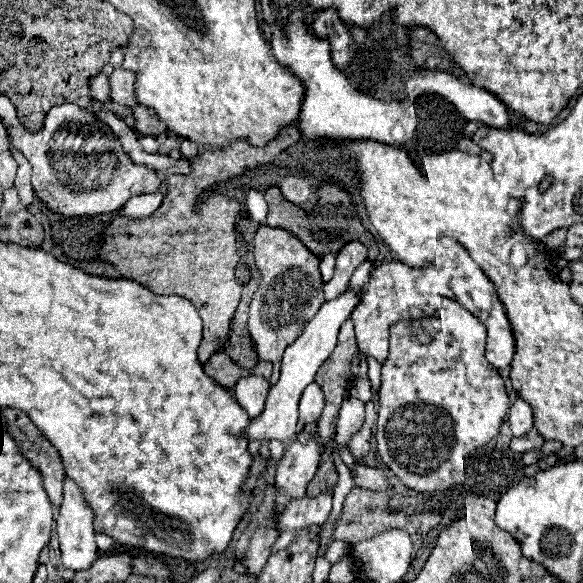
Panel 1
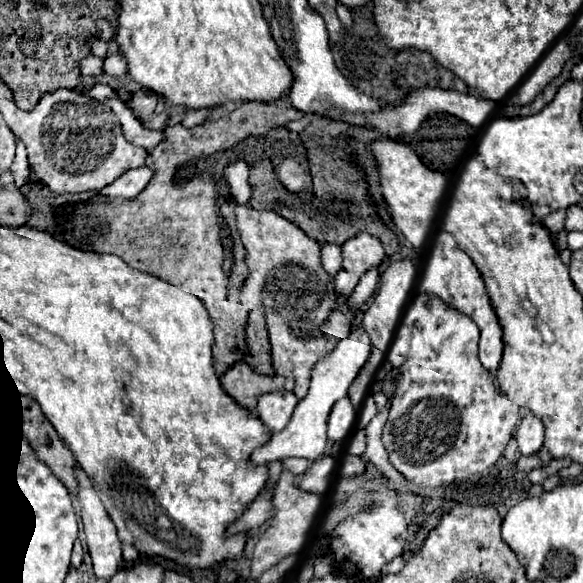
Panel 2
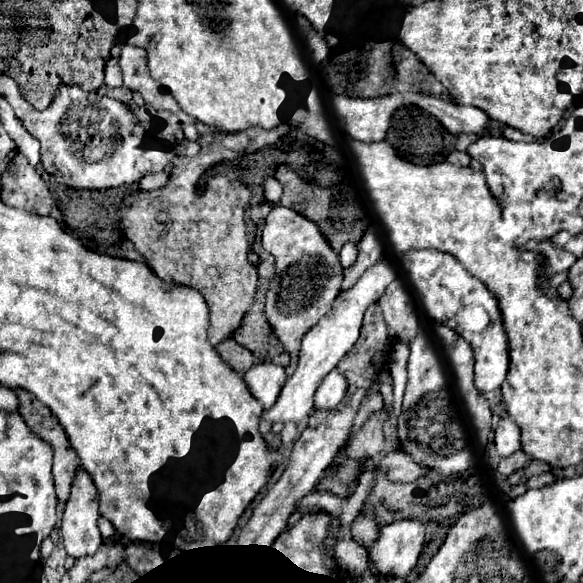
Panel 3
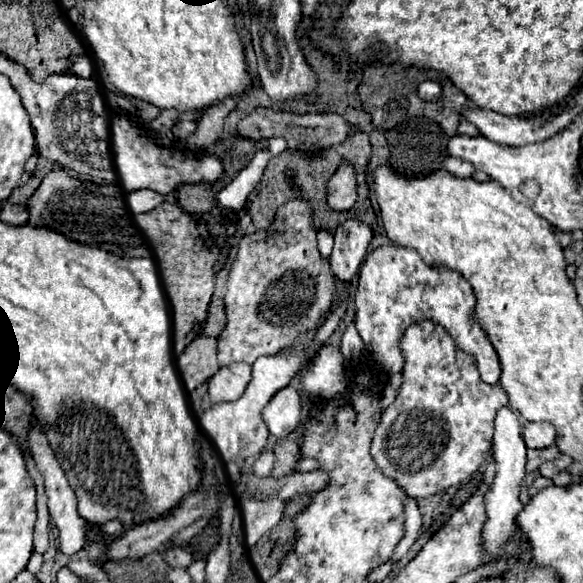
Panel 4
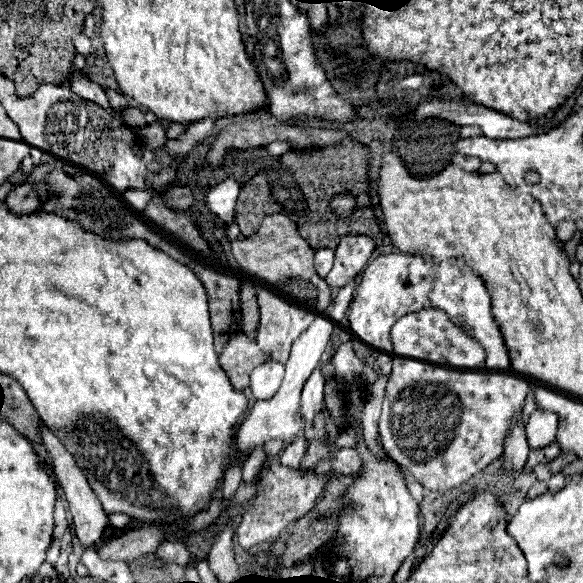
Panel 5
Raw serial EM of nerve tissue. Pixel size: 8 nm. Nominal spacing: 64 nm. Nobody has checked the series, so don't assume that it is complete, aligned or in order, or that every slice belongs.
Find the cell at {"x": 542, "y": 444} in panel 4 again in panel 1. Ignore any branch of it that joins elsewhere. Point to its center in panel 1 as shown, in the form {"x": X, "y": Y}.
{"x": 520, "y": 419}

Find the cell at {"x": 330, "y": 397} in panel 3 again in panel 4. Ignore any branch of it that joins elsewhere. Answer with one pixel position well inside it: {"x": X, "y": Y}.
{"x": 284, "y": 416}

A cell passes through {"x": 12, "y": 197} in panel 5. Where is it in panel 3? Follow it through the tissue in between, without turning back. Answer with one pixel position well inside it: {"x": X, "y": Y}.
{"x": 22, "y": 187}

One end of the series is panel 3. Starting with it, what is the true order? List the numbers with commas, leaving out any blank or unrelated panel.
3, 1, 2, 5, 4

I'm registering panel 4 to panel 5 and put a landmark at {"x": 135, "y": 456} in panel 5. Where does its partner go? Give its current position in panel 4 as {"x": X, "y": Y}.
{"x": 126, "y": 459}

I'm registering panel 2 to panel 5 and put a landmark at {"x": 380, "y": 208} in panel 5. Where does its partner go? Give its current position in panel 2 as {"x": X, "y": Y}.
{"x": 394, "y": 206}

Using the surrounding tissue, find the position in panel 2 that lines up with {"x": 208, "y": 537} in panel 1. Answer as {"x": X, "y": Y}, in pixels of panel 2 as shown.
{"x": 223, "y": 552}

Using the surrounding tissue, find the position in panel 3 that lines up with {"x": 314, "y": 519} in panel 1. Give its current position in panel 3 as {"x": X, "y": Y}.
{"x": 320, "y": 507}

